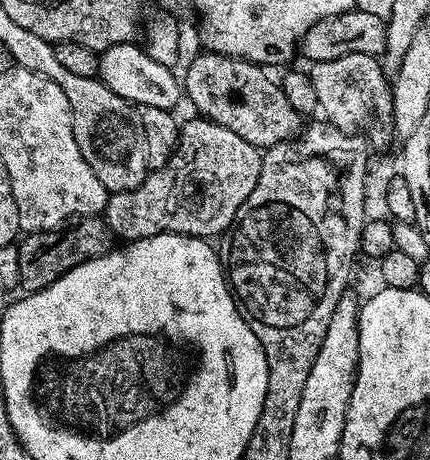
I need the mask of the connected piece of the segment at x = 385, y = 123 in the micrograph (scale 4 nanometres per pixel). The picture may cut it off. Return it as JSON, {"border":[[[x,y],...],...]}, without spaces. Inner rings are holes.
{"border":[[[356,53],[343,55],[343,59],[330,61],[314,61],[308,70],[309,78],[315,87],[315,95],[319,95],[318,110],[323,114],[324,120],[342,129],[344,133],[356,133],[365,138],[374,150],[385,149],[395,141],[393,132],[393,86],[378,58],[369,53]]]}

